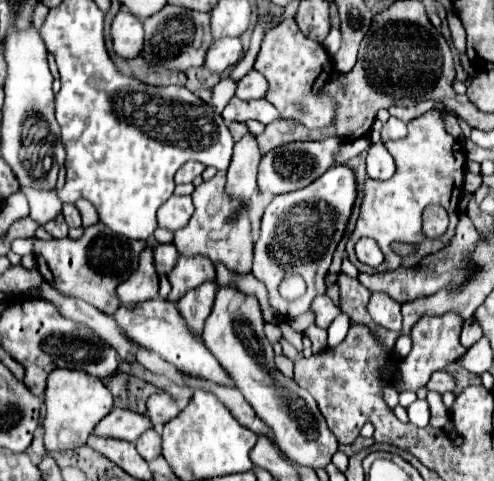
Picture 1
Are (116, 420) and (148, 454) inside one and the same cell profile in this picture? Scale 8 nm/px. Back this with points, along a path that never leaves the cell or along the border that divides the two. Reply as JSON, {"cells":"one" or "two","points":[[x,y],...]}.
{"cells":"two","points":[[134,443],[144,432],[155,429]]}

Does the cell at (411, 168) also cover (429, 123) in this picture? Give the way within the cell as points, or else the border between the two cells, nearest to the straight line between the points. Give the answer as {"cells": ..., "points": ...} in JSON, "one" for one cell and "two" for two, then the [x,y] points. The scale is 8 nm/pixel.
{"cells":"one","points":[[432,147]]}

